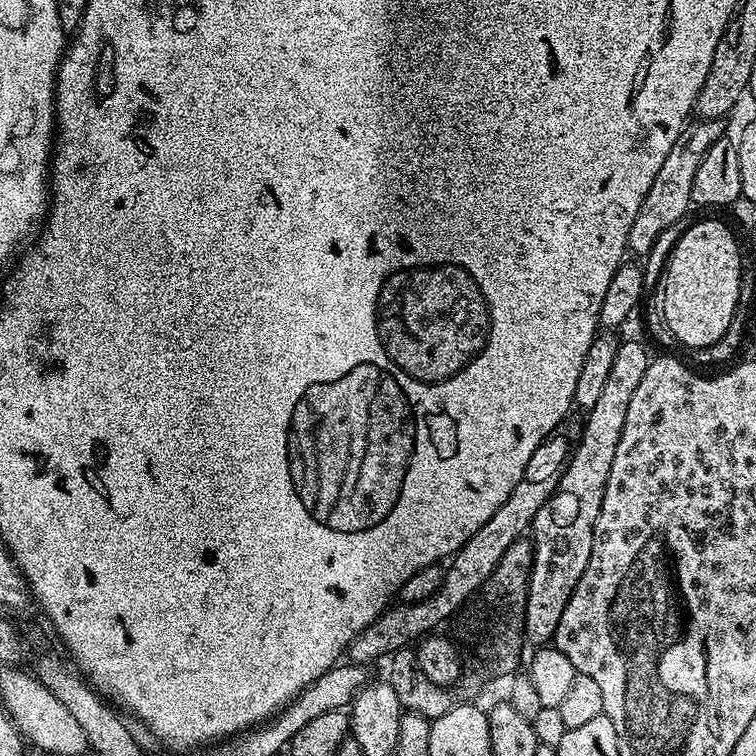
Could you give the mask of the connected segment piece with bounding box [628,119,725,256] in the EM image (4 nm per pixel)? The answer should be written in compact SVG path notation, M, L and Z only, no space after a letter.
M701 120L689 123L684 133L674 142L674 150L666 154L666 162L662 162L658 175L650 185L650 194L642 198L642 206L638 206L638 215L634 217L634 226L630 226L628 235L628 252L631 255L644 256L660 240L663 232L668 232L693 207L692 191L694 190L694 174L698 174L698 166L702 158L706 158L706 150L714 146L725 135L720 120Z

